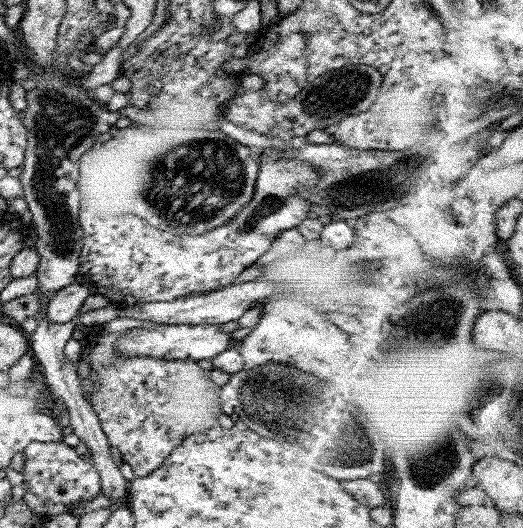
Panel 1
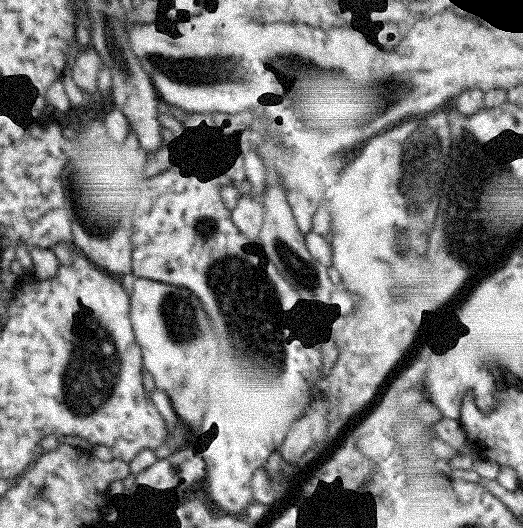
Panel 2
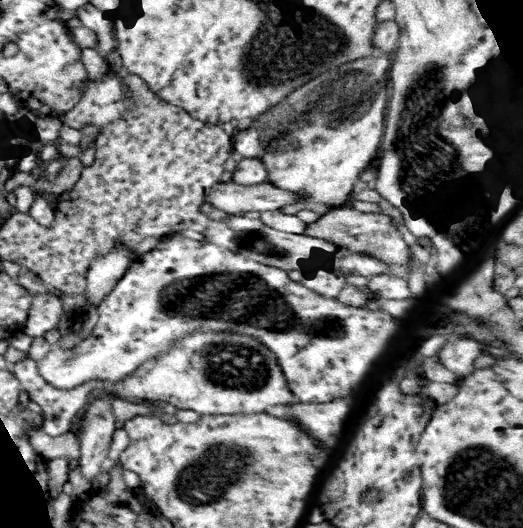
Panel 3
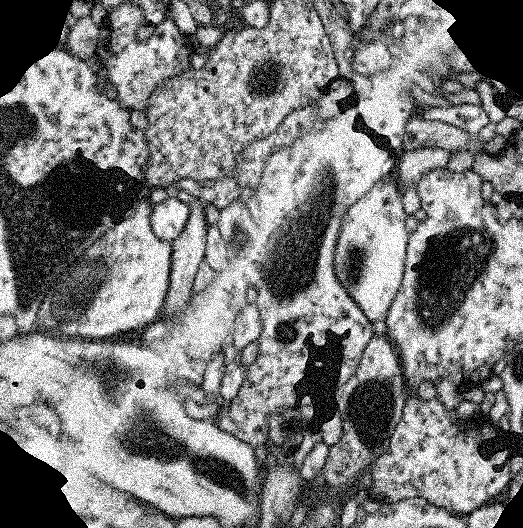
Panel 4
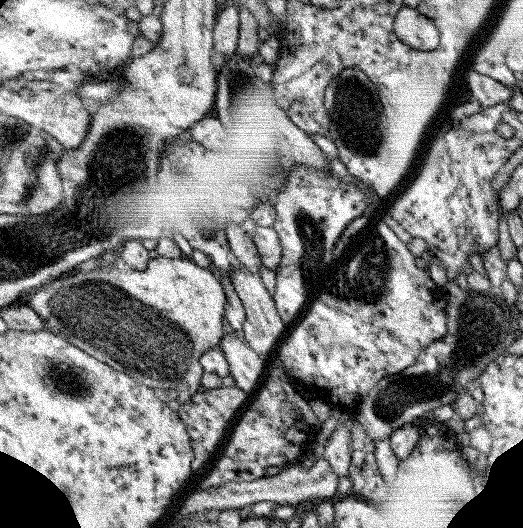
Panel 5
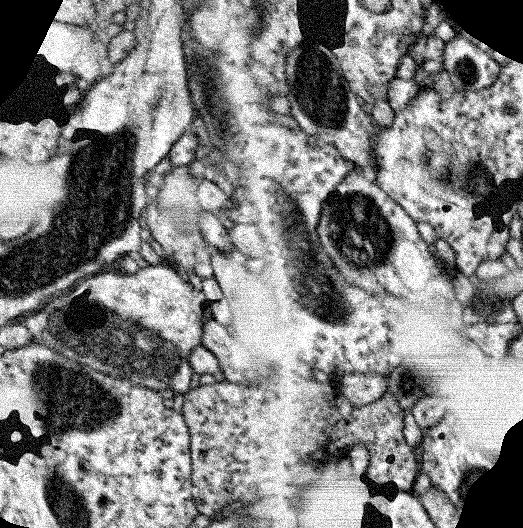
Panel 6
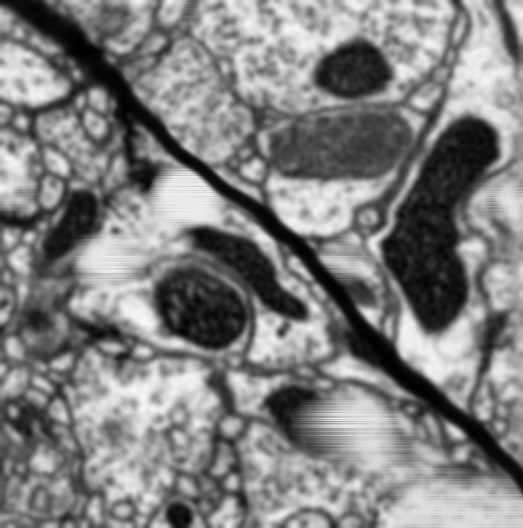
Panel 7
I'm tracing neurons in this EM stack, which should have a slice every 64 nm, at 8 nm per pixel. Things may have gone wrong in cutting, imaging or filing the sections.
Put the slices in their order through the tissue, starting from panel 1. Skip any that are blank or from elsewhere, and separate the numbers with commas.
1, 5, 7, 6, 3, 2, 4

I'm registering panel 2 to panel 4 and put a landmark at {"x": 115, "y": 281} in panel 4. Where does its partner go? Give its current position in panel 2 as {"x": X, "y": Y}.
{"x": 394, "y": 189}

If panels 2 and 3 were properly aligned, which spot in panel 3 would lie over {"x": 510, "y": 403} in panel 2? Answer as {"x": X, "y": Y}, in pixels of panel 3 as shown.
{"x": 63, "y": 62}

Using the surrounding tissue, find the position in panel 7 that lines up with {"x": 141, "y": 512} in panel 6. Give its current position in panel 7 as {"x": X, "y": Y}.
{"x": 240, "y": 6}

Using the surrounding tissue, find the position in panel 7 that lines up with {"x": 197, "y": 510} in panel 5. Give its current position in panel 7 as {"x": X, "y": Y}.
{"x": 136, "y": 43}

